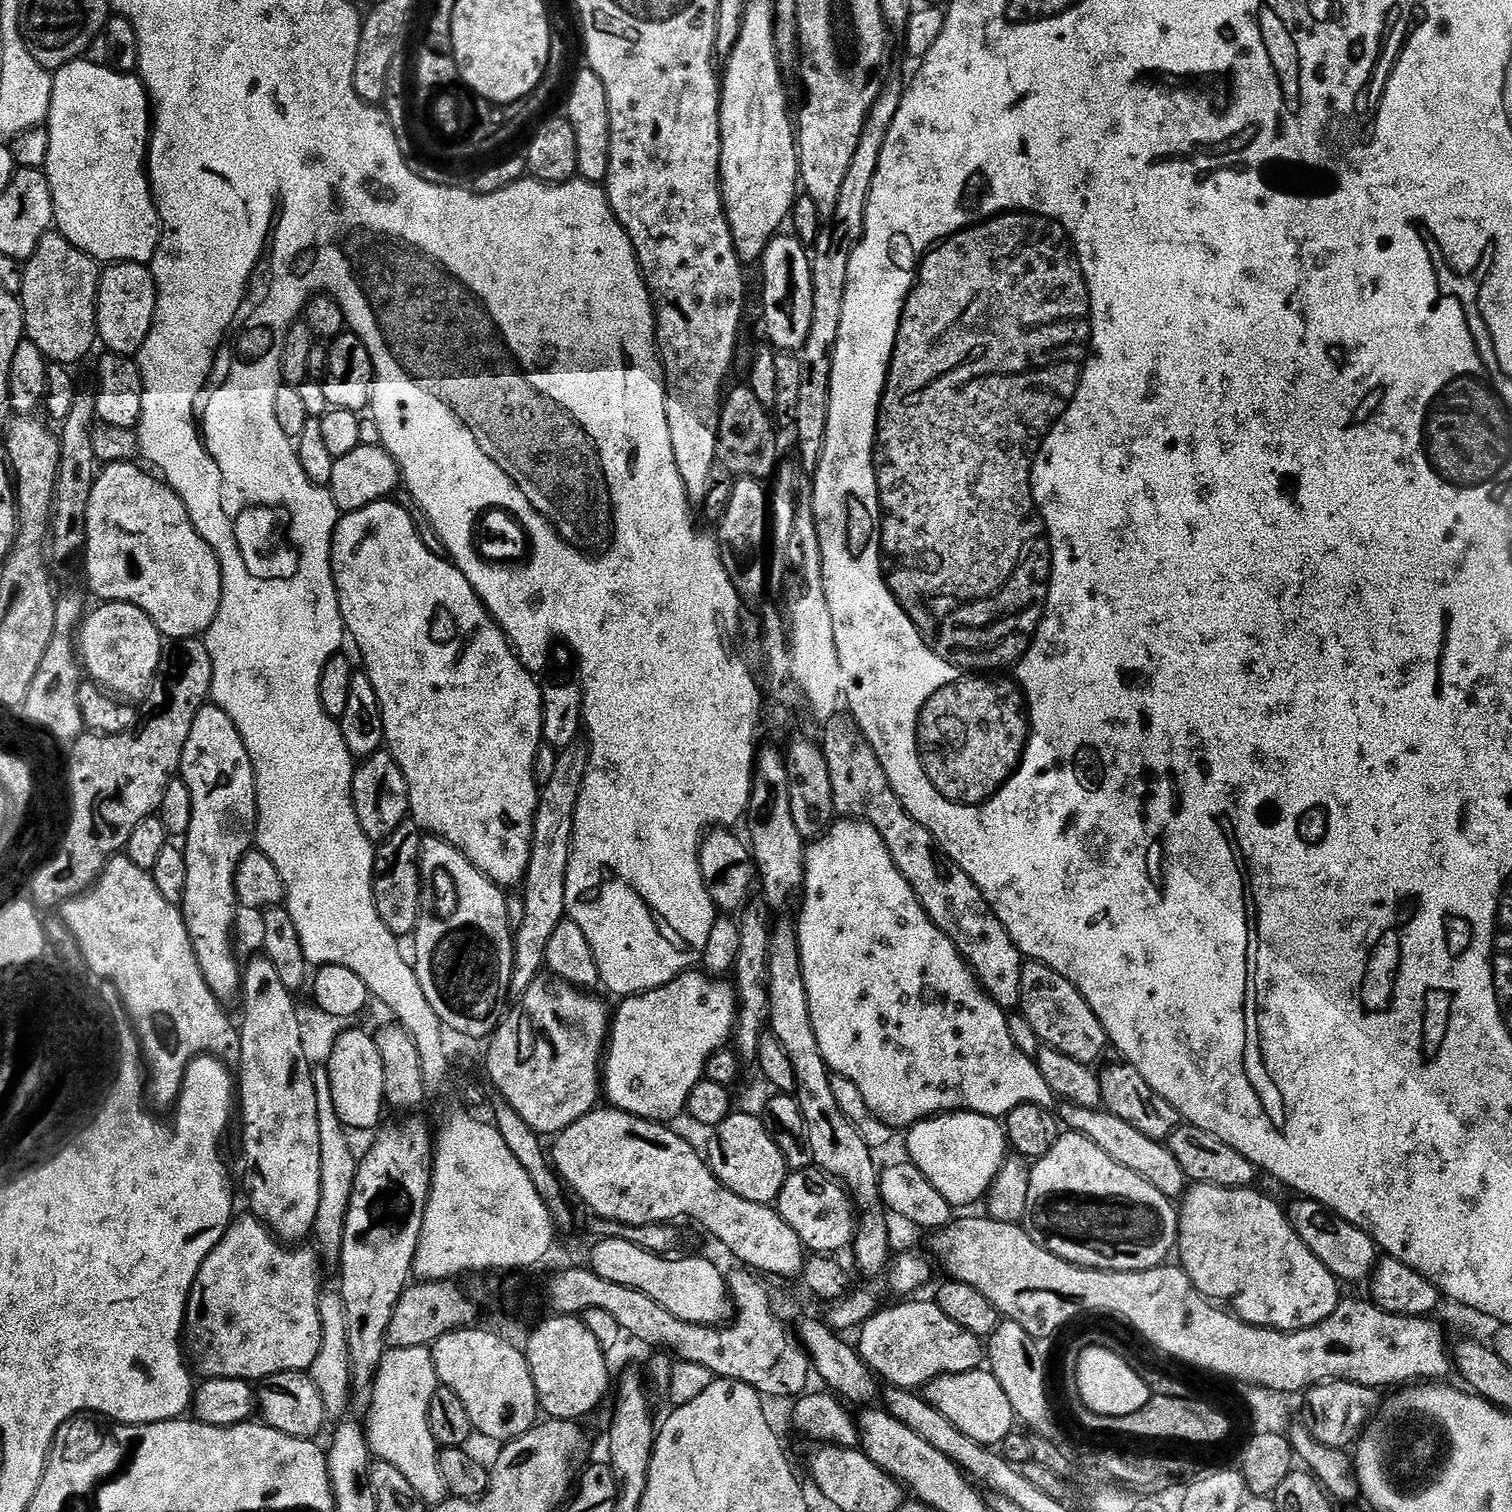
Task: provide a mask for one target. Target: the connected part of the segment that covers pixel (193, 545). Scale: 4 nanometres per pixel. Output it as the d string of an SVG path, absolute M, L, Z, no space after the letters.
M120 460L116 463L105 463L103 467L99 469L96 473L96 481L94 482L94 486L90 490L90 502L88 503L88 509L86 510L86 539L84 539L84 551L82 553L82 564L84 560L84 572L88 575L88 588L93 592L97 597L95 598L100 602L119 602L121 604L133 604L134 606L138 606L145 612L146 615L152 619L154 622L154 626L160 631L161 637L167 638L168 640L191 640L193 638L199 637L201 634L208 631L208 627L214 622L214 618L218 614L218 606L220 605L220 599L222 598L222 574L220 573L220 563L218 562L218 558L214 554L214 550L209 546L207 542L201 538L198 534L198 530L194 525L192 525L192 519L190 518L190 514L186 510L186 506L182 502L182 498L178 498L178 494L172 488L169 488L167 484L164 483L163 479L157 478L151 471L143 472L142 469L139 468L136 462L129 462L126 460Z

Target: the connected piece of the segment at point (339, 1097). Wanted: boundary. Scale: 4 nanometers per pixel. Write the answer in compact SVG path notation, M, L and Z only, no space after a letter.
M358 1029L342 1033L326 1063L334 1106L337 1108L338 1118L348 1130L372 1127L375 1129L381 1123L380 1115L384 1110L386 1111L383 1062L377 1041L372 1036L368 1037L367 1034L367 1031Z

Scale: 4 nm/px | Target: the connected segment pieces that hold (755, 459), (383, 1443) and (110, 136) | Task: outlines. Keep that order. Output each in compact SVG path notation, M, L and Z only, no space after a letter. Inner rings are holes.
M740 384L721 403L719 418L718 446L716 459L728 472L740 476L754 477L759 480L771 477L778 462L778 440L769 411L758 402L755 394L746 384Z
M429 1347L389 1349L376 1371L368 1416L364 1418L369 1451L400 1470L420 1500L430 1508L443 1503L450 1494L439 1468L440 1448L429 1429L429 1404L439 1387Z
M72 58L55 69L52 78L52 97L46 121L48 149L42 171L52 195L54 228L74 247L97 262L132 261L147 265L156 252L156 242L160 238L160 218L156 215L156 203L146 175L146 153L150 139L148 92L139 75L118 72L109 68L107 63L99 63ZM86 152L98 152L98 156L90 156L94 164L88 164ZM88 166L90 170L94 166L94 172L90 172L90 176L74 176L88 174Z

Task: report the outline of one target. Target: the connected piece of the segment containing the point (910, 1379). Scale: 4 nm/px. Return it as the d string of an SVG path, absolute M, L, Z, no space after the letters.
M905 1299L905 1304L896 1304L893 1308L881 1307L858 1328L860 1357L881 1381L885 1380L885 1385L893 1388L920 1390L940 1376L971 1372L979 1365L976 1363L982 1360L982 1344L974 1334L962 1330L958 1322L950 1322L950 1318L946 1318L946 1314L942 1314L942 1310L931 1299L916 1299Z

